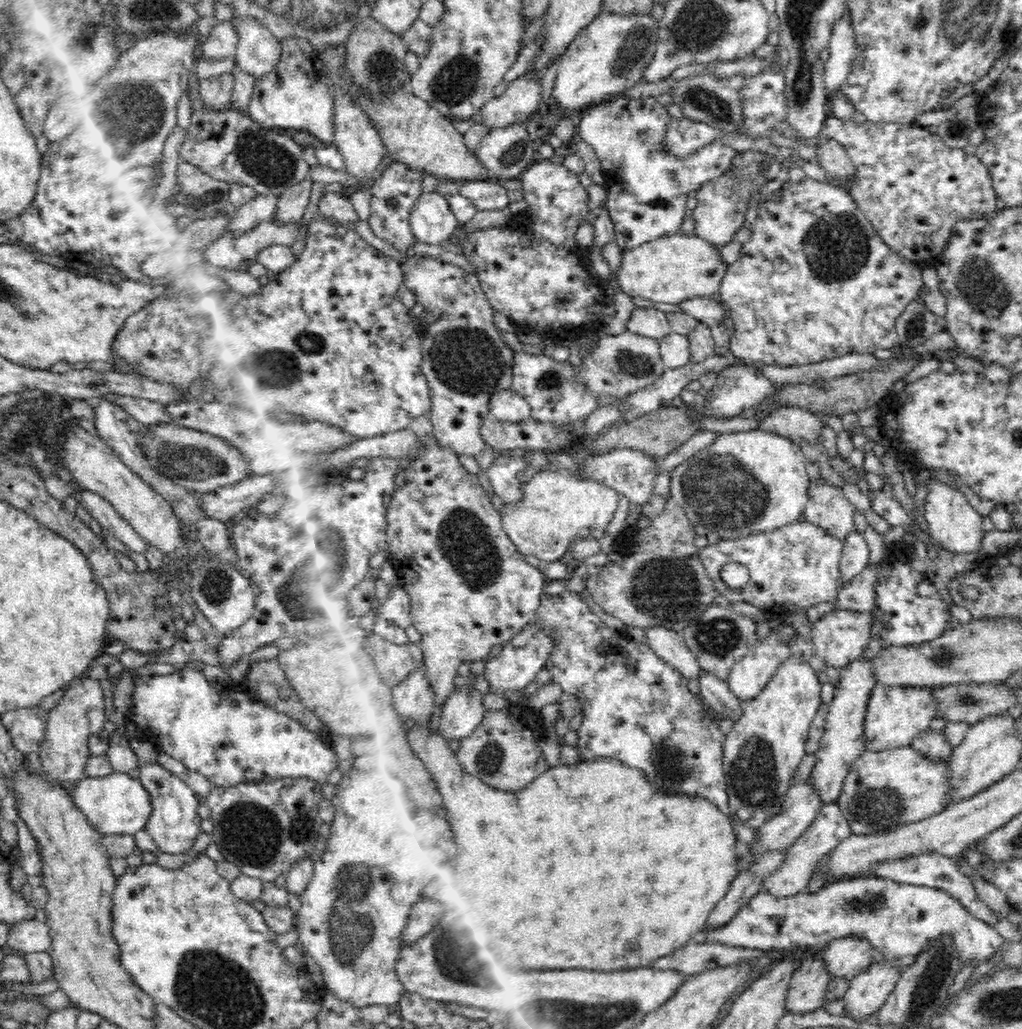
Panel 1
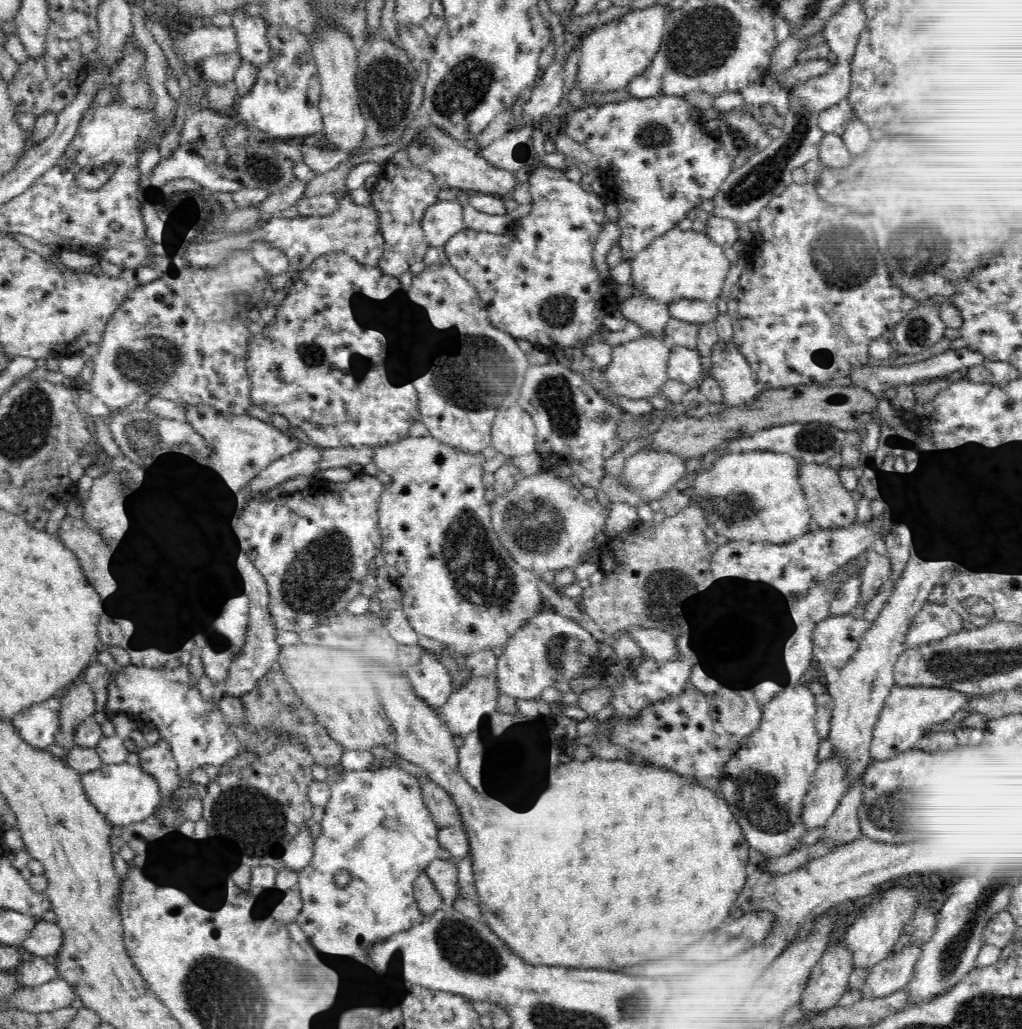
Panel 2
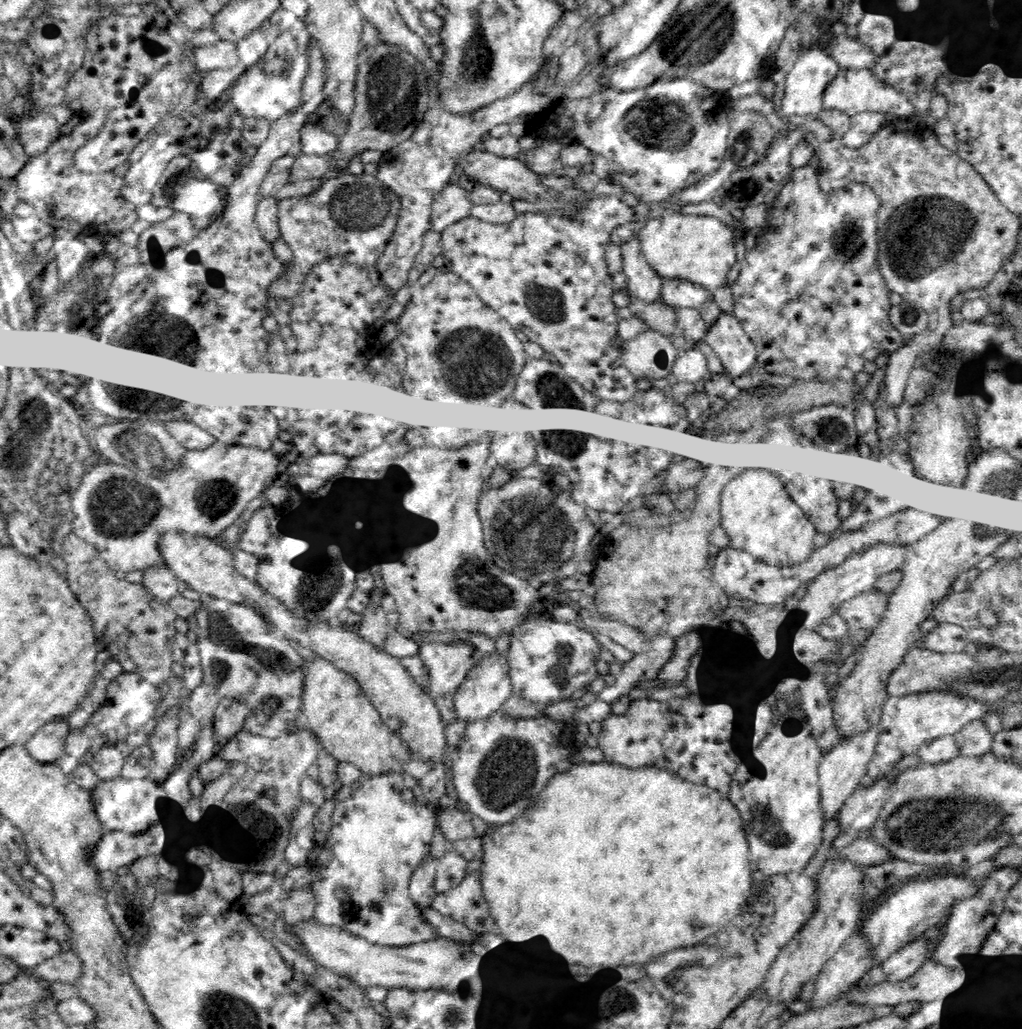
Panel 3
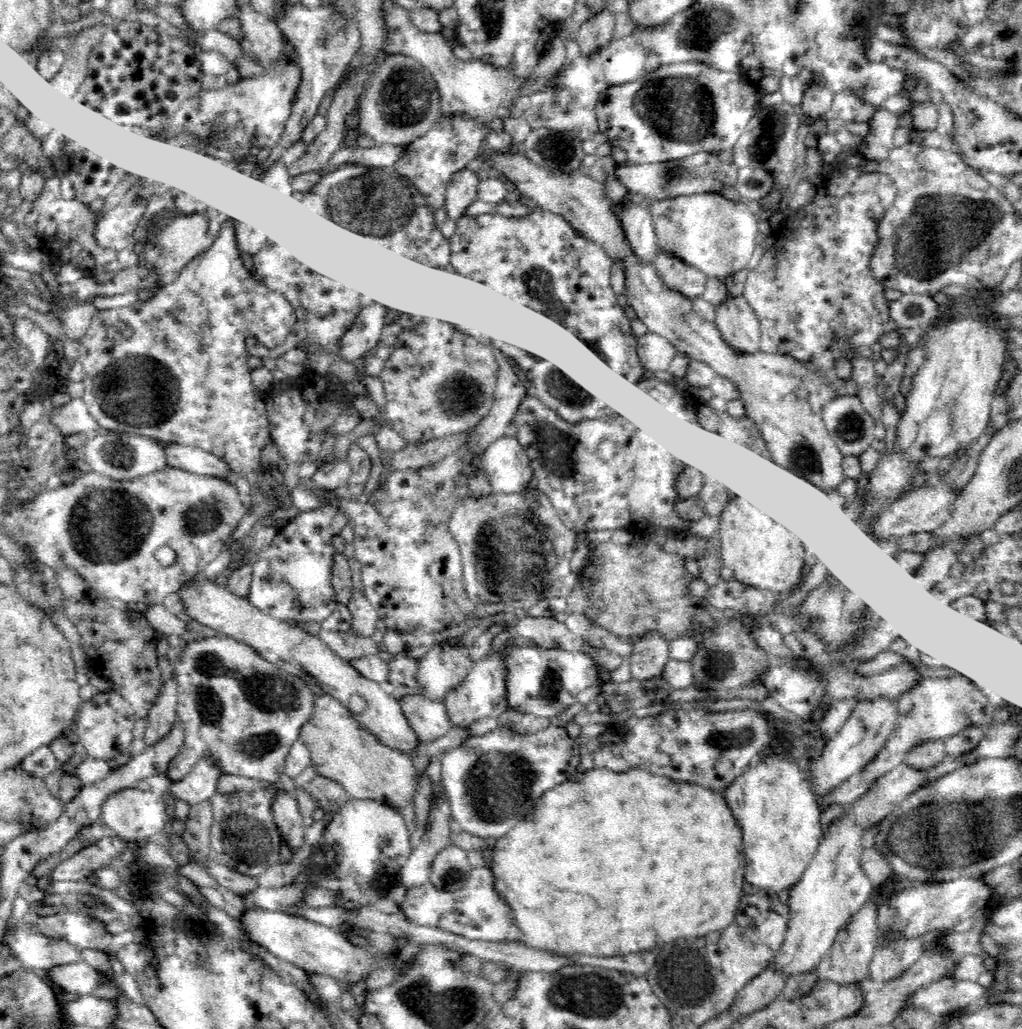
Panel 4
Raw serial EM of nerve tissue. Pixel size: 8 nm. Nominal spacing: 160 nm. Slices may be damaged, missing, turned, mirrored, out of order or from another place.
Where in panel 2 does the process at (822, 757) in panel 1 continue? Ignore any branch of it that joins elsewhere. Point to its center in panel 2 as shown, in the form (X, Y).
(864, 685)

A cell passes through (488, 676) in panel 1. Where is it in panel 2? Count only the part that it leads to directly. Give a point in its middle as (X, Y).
(552, 650)

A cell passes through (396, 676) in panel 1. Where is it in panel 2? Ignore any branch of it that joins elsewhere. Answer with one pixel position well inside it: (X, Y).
(379, 647)

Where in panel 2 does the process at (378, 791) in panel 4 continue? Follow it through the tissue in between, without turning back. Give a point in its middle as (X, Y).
(335, 684)

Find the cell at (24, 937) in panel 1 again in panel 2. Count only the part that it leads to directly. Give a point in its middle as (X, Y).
(44, 940)

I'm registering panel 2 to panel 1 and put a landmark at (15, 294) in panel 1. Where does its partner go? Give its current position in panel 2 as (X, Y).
(11, 285)

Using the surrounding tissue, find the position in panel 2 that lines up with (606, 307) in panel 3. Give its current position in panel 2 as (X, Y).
(604, 316)

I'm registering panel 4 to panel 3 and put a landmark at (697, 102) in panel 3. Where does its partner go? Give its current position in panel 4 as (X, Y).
(711, 88)

